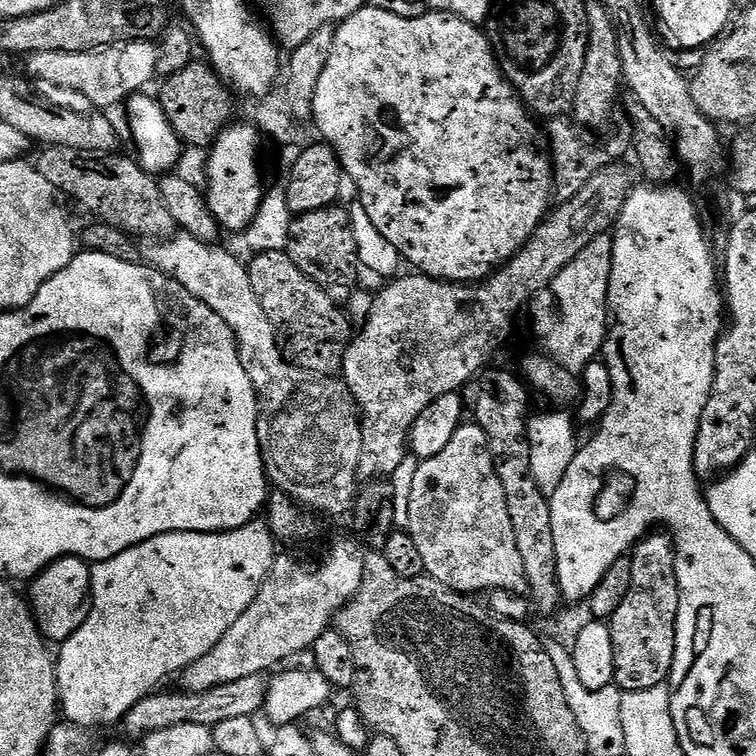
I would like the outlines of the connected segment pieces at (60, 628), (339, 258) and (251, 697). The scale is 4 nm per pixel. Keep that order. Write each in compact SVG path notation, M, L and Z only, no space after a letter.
M75 556L58 559L33 577L29 587L28 602L40 635L52 644L61 644L68 640L70 634L78 630L89 614L92 581L91 567L87 561Z
M341 206L323 208L296 216L288 228L287 254L319 288L324 289L333 301L341 302L348 296L356 280L356 243L352 233L352 217L349 209Z
M263 675L251 676L250 678L238 678L238 682L228 682L226 686L214 686L210 690L201 692L157 691L147 696L142 702L135 704L122 721L122 729L128 736L143 738L154 734L158 730L170 730L174 726L206 726L213 728L220 722L227 722L234 718L255 717L264 707L264 693L266 691L266 680Z

